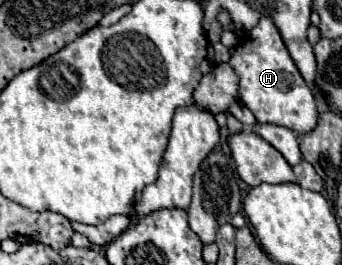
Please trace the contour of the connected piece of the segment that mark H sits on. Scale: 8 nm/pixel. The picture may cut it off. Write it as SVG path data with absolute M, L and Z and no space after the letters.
M260 17L258 25L250 31L250 35L234 49L230 57L230 65L240 77L238 99L244 103L256 117L258 123L274 123L284 125L296 133L310 131L316 127L318 107L312 91L300 77L284 41L274 25L272 17Z

